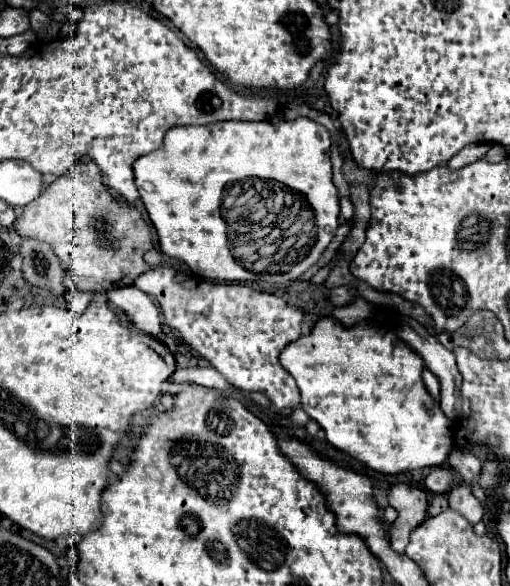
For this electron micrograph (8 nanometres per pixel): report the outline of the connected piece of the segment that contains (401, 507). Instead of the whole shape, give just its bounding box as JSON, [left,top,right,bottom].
[389,483,427,553]

